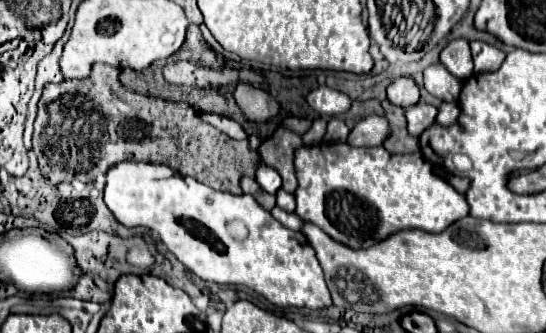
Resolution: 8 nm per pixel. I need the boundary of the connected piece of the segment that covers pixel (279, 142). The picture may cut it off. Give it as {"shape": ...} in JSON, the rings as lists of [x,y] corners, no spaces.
{"shape":[[[278,127],[274,131],[272,137],[264,139],[258,147],[258,155],[260,159],[278,171],[278,175],[282,177],[282,189],[288,193],[294,193],[298,187],[298,179],[294,173],[294,153],[296,149],[300,149],[302,137],[296,135],[294,131],[288,131],[284,127]]]}

